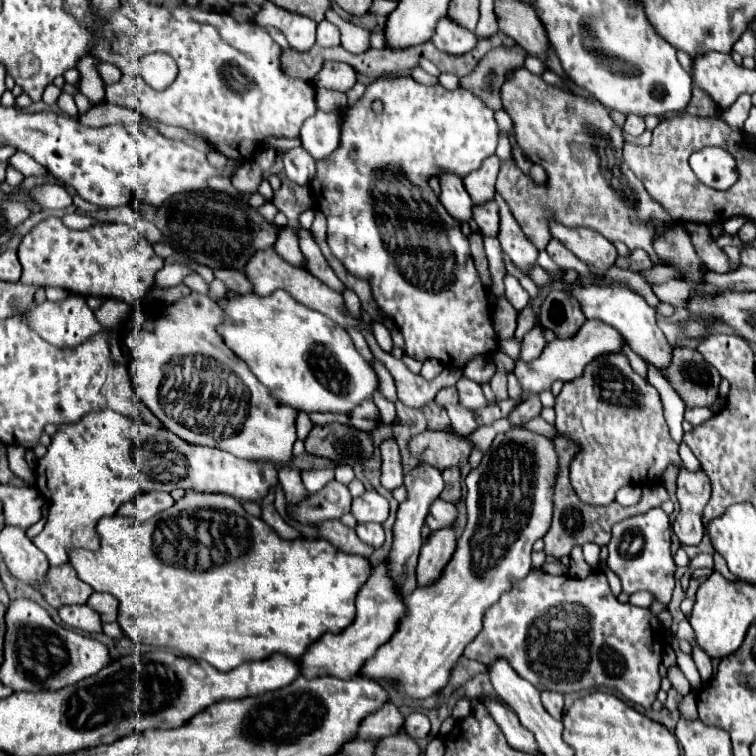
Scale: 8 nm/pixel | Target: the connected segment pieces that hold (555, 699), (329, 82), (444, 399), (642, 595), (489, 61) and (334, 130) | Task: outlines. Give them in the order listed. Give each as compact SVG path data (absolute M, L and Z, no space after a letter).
M542 692L542 704L552 714L556 720L562 718L562 708L564 708L564 696L560 692Z
M324 62L322 70L314 78L314 84L318 88L332 88L346 92L356 84L356 72L350 64L344 62Z
M442 388L434 400L438 406L444 404L456 404L458 402L458 390L456 388Z
M640 591L632 594L628 602L634 606L648 608L654 600L655 598L650 592Z
M514 44L514 46L500 46L492 48L476 66L476 70L462 78L460 84L470 90L474 96L478 96L488 108L500 110L502 100L500 100L500 84L506 80L506 72L512 68L522 68L524 66L526 52Z
M318 110L304 122L300 142L316 160L330 156L340 144L340 116Z

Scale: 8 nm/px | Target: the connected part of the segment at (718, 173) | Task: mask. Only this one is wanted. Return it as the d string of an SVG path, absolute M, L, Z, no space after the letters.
M708 147L708 153L707 150L694 152L694 156L690 156L690 166L704 184L716 190L728 190L738 180L736 162L722 148Z

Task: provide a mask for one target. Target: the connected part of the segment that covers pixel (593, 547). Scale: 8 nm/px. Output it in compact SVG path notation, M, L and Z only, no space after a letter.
M587 543L582 547L582 552L585 561L589 564L592 569L598 567L598 559L600 555L600 547L596 544Z

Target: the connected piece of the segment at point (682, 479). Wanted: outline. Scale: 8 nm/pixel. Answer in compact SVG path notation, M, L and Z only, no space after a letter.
M682 468L680 476L678 476L680 514L674 522L674 532L684 546L700 544L700 540L704 536L702 510L708 504L708 496L710 496L708 476L702 470L688 472Z

